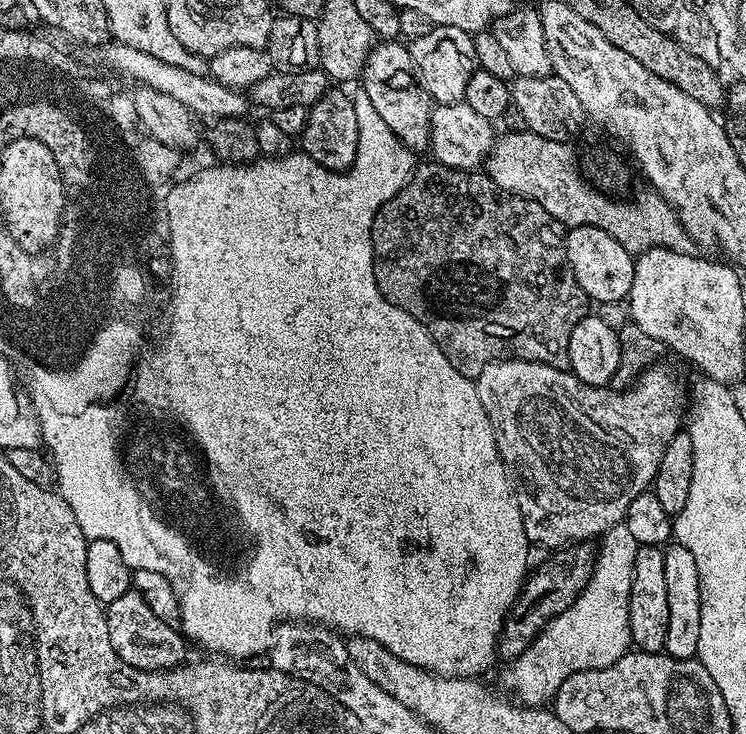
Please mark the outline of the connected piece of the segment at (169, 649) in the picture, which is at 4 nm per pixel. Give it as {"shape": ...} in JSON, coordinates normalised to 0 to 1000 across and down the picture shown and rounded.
{"shape":[[[181,802],[164,809],[141,827],[147,877],[164,902],[180,907],[185,914],[227,914],[248,901],[251,873],[245,862],[232,850],[217,846],[206,837]]]}

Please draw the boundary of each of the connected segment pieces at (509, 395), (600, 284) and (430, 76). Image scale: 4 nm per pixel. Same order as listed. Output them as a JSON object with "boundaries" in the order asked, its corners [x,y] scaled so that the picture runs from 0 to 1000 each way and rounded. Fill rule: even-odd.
{"boundaries":[[[[672,490],[664,496],[653,496],[643,511],[637,514],[635,522],[641,542],[649,549],[649,557],[654,565],[654,574],[660,578],[661,590],[668,591],[665,606],[670,621],[694,655],[700,711],[705,717],[705,728],[714,743],[731,741],[735,749],[749,749],[768,738],[792,737],[795,734],[792,730],[808,732],[810,726],[818,723],[824,714],[835,710],[836,702],[845,695],[845,684],[850,684],[850,678],[855,678],[855,673],[870,669],[875,663],[882,629],[887,629],[887,619],[893,613],[898,597],[903,597],[908,589],[913,587],[914,574],[920,567],[920,556],[917,561],[920,529],[916,529],[906,519],[906,512],[898,503],[885,500],[865,501],[863,508],[854,515],[851,523],[835,531],[827,531],[820,526],[798,529],[767,511],[765,505],[709,490]]],[[[775,308],[760,312],[756,323],[759,346],[764,357],[764,368],[769,368],[769,379],[775,379],[775,390],[790,406],[790,410],[804,414],[826,414],[840,410],[845,395],[850,390],[849,345],[812,319],[812,313],[802,313],[802,308]]],[[[591,33],[580,35],[575,44],[555,52],[547,60],[547,72],[558,91],[558,108],[566,119],[574,124],[584,142],[614,142],[621,138],[625,128],[625,112],[638,99],[639,86],[635,74],[634,45],[625,41],[614,41],[614,35],[592,35]]]]}

